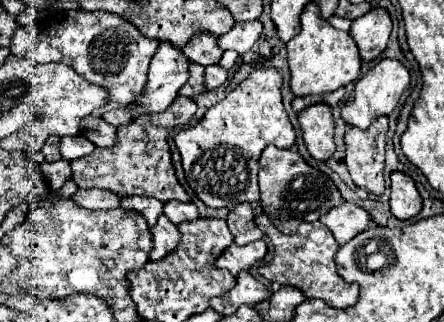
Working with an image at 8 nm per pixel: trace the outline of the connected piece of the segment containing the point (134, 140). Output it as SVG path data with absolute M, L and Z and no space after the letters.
M178 96L166 108L166 112L140 116L134 120L134 124L120 126L116 132L116 144L112 148L96 148L92 154L70 162L72 180L76 180L80 188L106 188L118 192L120 196L144 194L144 196L158 198L160 202L170 202L170 200L190 202L190 196L184 192L184 188L174 176L166 138L178 124L190 122L194 114L196 114L196 104L190 98Z

